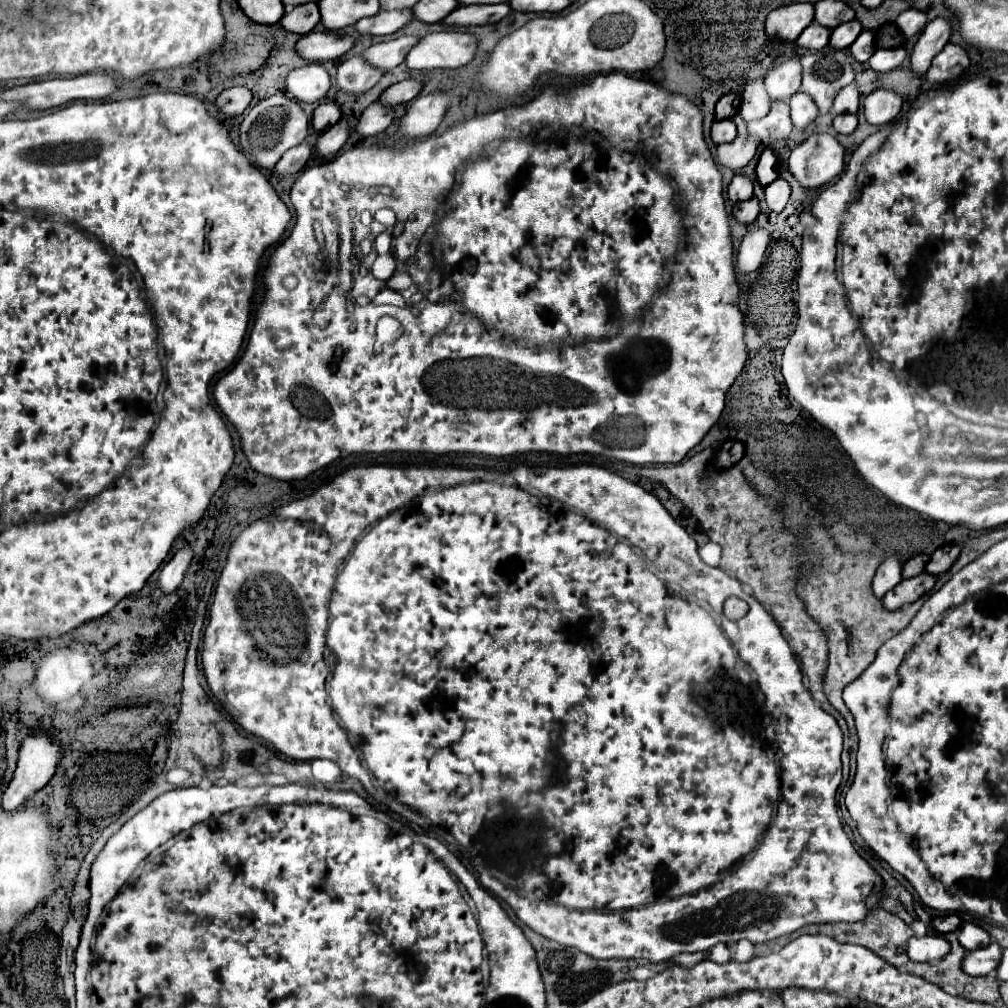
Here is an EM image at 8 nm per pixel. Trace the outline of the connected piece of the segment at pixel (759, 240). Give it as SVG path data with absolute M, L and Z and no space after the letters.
M749 226L745 238L741 240L739 252L737 252L737 268L739 272L753 272L759 268L763 254L767 250L769 244L769 230L767 228L759 228L759 226Z

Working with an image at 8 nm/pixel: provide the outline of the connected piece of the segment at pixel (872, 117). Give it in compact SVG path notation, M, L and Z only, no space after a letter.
M885 88L871 92L863 102L865 118L873 126L883 126L891 122L899 114L901 106L903 106L903 98L895 90L885 90Z

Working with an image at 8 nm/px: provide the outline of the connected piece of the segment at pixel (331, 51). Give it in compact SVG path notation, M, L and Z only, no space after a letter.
M309 32L297 42L297 52L305 60L337 60L355 46L353 36L339 36L333 32Z

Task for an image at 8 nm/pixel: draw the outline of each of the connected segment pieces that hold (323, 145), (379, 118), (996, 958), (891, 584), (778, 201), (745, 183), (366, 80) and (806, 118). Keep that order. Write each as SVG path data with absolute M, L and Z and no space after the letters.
M341 118L335 126L331 126L327 132L321 134L315 148L321 156L333 156L343 148L347 138L349 138L349 122L345 122L345 118Z
M375 102L373 106L369 106L363 114L361 120L357 124L357 132L367 138L373 136L377 132L383 132L395 118L395 110L391 106L385 106L381 102Z
M991 942L985 948L973 950L967 954L967 958L963 960L963 970L969 976L987 976L989 972L997 970L999 962L1001 962L1001 946L997 942Z
M889 556L879 568L873 578L873 592L877 598L883 598L891 588L895 588L903 580L903 562L897 556Z
M777 178L773 180L769 186L765 186L765 198L767 198L767 204L773 212L781 212L789 200L789 192L791 192L791 186L785 178Z
M735 174L729 188L727 188L729 200L731 202L741 202L741 200L749 200L753 196L753 184L745 174Z
M351 56L337 68L337 86L343 92L367 92L381 80L383 74L383 70L369 66L369 62L365 62L363 56Z
M805 92L793 94L793 98L791 98L791 120L793 120L795 128L809 126L817 116L819 116L817 106L815 106L813 98L809 98L809 94L805 94Z

